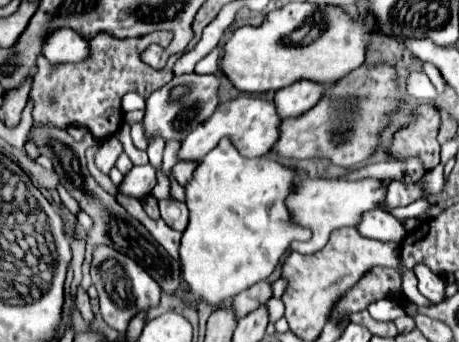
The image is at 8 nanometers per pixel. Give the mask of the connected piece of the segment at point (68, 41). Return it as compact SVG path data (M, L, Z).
M56 28L42 42L42 54L52 62L80 62L88 56L86 40L70 28Z

